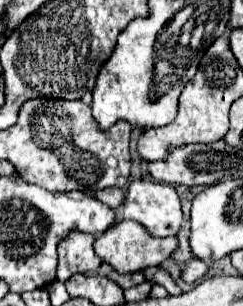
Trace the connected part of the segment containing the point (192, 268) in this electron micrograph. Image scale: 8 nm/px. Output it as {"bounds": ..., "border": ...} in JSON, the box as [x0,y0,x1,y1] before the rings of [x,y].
{"bounds":[183,260,207,282],"border":[[[191,260],[189,264],[187,264],[187,268],[183,270],[183,280],[185,282],[195,282],[195,280],[199,280],[199,278],[203,278],[205,274],[207,274],[207,264],[205,262],[201,262],[201,260]]]}

